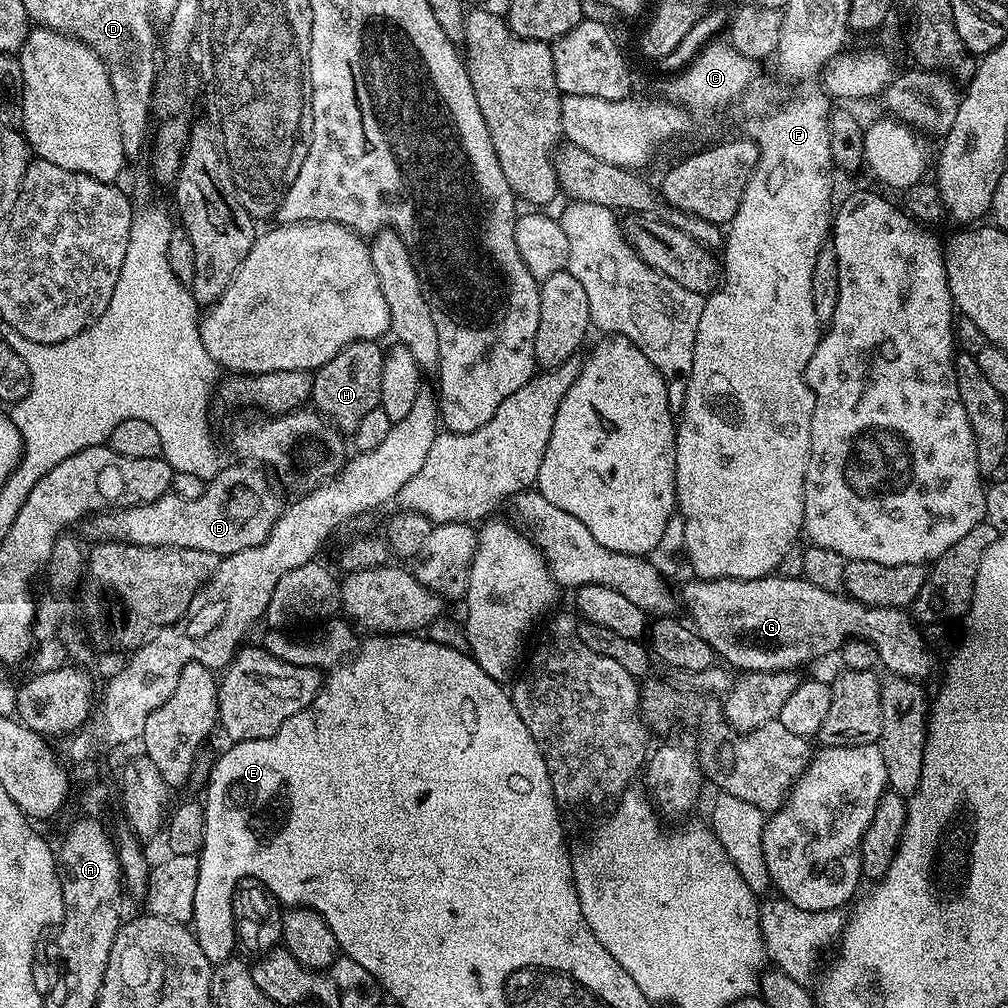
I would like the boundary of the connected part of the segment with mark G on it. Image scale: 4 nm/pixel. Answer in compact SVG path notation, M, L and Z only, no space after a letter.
M773 574L757 580L701 580L692 581L678 592L679 599L692 615L691 627L720 656L725 665L740 672L786 672L803 669L803 664L840 650L845 641L856 637L868 640L876 648L879 663L889 668L892 676L924 682L932 672L932 652L924 641L921 629L907 611L899 608L872 608L859 600L845 598L840 592L827 592L803 578Z

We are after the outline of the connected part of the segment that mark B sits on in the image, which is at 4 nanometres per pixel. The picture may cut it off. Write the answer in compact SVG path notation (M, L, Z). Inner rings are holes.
M221 467L214 479L207 481L202 498L187 500L169 494L142 506L93 515L83 525L84 532L96 542L115 540L147 548L202 550L221 558L238 550L250 550L268 540L270 530L282 515L282 503L275 490L262 473L255 472L260 470L252 468Z

